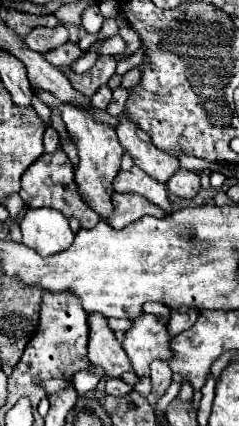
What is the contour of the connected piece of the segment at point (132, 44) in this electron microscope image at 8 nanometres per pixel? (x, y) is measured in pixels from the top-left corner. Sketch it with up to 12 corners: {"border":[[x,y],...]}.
{"border":[[120,26],[118,32],[126,42],[126,54],[132,55],[142,38],[132,26]]}

